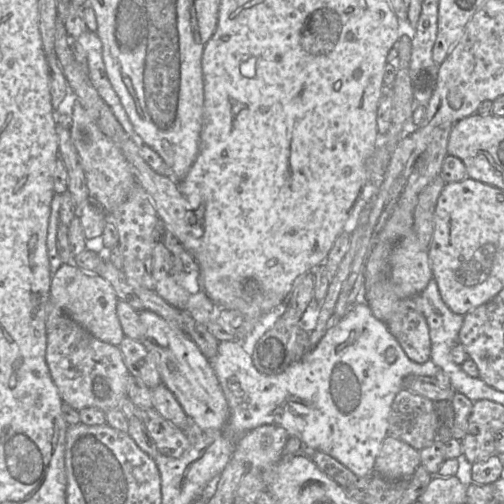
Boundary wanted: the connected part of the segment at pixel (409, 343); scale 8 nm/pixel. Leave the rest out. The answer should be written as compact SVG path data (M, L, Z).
M413 298L399 299L393 305L386 326L409 359L418 364L431 359L428 324Z

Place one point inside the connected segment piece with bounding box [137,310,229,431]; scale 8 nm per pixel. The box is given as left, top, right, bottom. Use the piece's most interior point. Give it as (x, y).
(184, 369)

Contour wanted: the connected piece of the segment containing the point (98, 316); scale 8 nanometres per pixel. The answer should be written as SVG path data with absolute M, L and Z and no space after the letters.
M73 263L62 266L51 275L50 298L70 318L98 340L119 346L124 333L116 306L118 297L111 284L97 273L88 273Z

